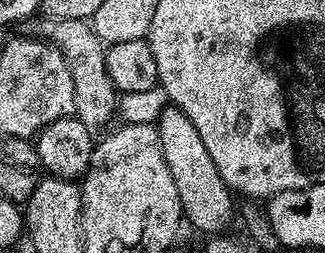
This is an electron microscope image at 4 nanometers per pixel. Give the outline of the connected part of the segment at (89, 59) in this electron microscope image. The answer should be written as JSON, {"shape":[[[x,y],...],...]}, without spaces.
{"shape":[[[33,16],[27,19],[27,33],[39,36],[47,40],[62,52],[66,64],[70,68],[70,80],[74,80],[76,89],[76,113],[75,117],[82,120],[90,128],[104,126],[108,117],[116,110],[116,98],[118,91],[116,85],[110,80],[110,72],[106,72],[106,46],[101,42],[91,25],[85,20],[58,20],[57,18],[45,18]]]}

